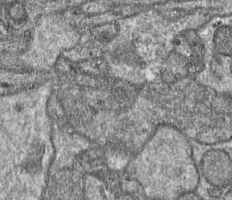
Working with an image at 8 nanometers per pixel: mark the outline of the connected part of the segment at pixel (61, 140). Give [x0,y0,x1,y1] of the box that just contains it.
[49,125,95,175]

